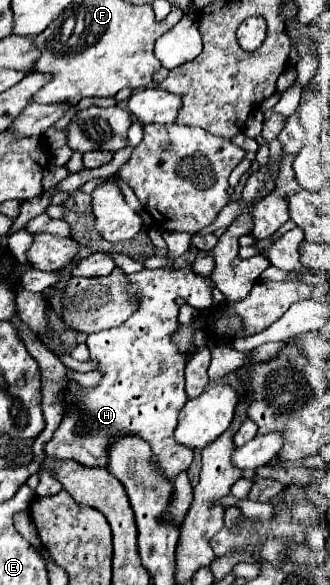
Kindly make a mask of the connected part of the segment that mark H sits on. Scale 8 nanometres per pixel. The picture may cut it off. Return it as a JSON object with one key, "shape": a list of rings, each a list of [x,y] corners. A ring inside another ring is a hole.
{"shape":[[[185,264],[183,268],[157,268],[157,270],[141,270],[137,274],[127,276],[127,294],[129,298],[137,300],[137,310],[117,328],[101,330],[97,334],[91,334],[87,338],[87,348],[91,352],[91,360],[97,362],[97,370],[101,372],[101,382],[93,388],[81,388],[77,390],[77,402],[65,410],[65,416],[55,430],[53,438],[49,444],[45,444],[45,454],[59,458],[59,460],[75,460],[81,462],[83,466],[97,466],[97,468],[107,468],[109,462],[109,446],[123,434],[133,434],[143,438],[153,452],[153,462],[157,470],[173,480],[177,474],[189,470],[191,460],[193,460],[193,450],[187,450],[185,446],[179,446],[173,438],[175,426],[177,426],[177,414],[187,402],[185,394],[185,380],[183,380],[183,370],[187,360],[183,354],[179,354],[177,346],[173,344],[171,336],[177,332],[179,322],[177,322],[177,304],[175,298],[184,298],[188,304],[196,309],[207,309],[213,303],[213,288],[215,282],[211,276],[201,276],[197,274],[191,264]]]}

